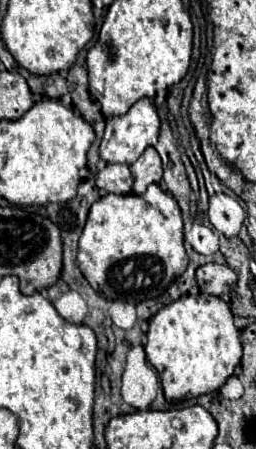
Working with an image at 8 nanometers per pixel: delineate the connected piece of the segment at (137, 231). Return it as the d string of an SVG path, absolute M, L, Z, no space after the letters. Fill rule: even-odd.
M149 185L143 195L103 195L89 209L85 229L79 239L77 265L91 287L99 287L99 293L105 299L119 299L127 303L141 303L147 299L159 297L167 287L181 277L187 269L187 253L183 247L183 219L177 201L165 193L159 185Z

